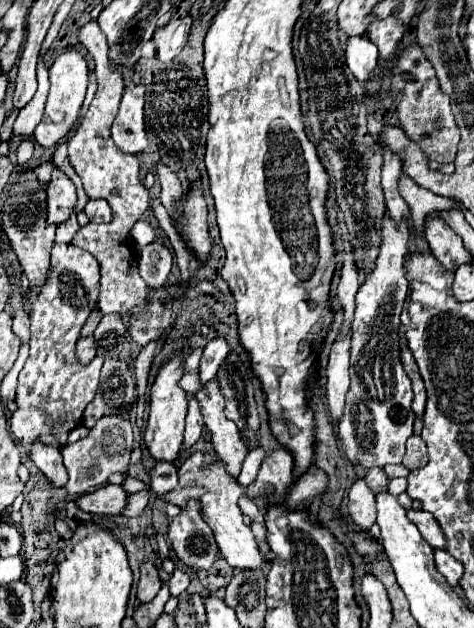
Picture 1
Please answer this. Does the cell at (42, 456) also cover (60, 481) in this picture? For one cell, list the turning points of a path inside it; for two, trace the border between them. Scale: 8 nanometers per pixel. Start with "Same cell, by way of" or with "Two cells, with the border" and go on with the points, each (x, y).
Same cell, by way of (47, 469)

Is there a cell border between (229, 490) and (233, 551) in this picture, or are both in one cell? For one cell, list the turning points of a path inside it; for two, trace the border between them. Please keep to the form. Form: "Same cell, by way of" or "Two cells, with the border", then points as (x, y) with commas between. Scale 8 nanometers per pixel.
Same cell, by way of (224, 519)

